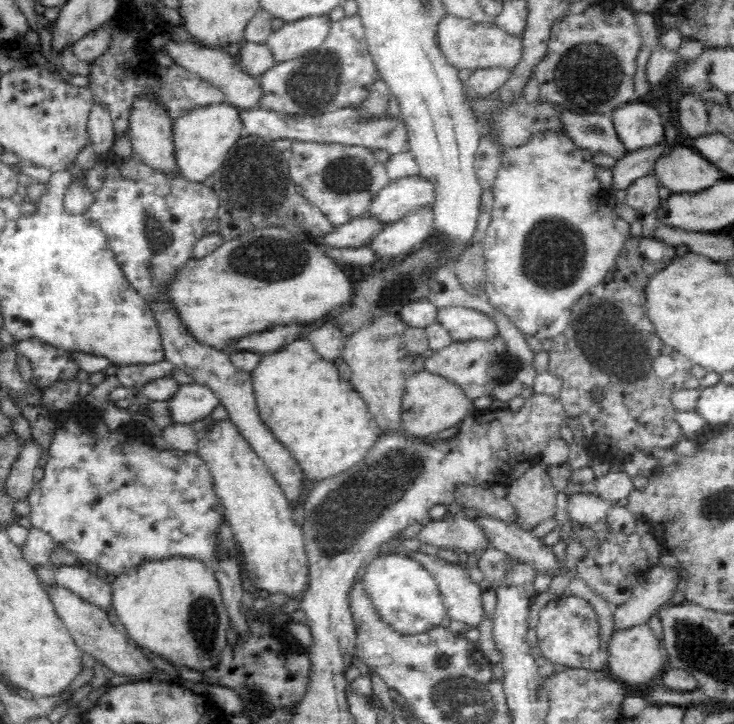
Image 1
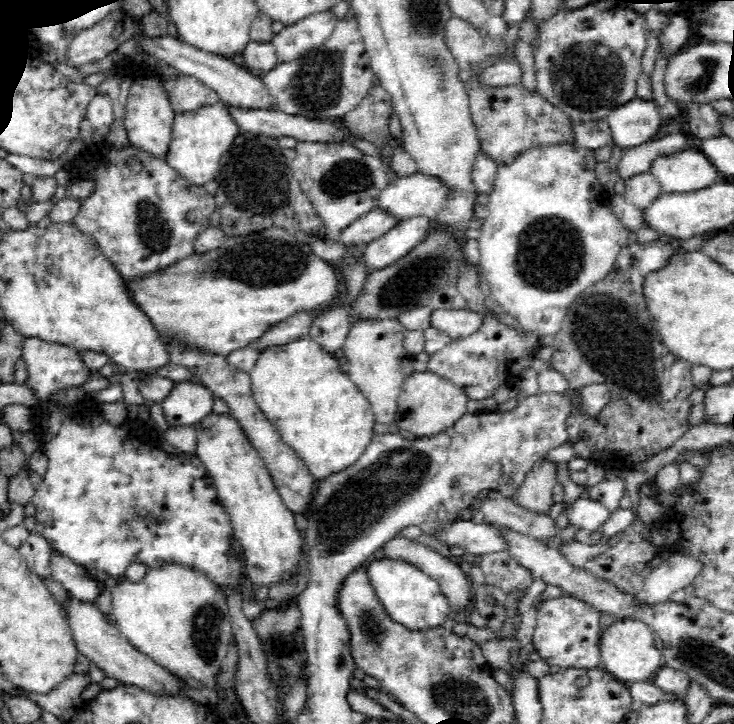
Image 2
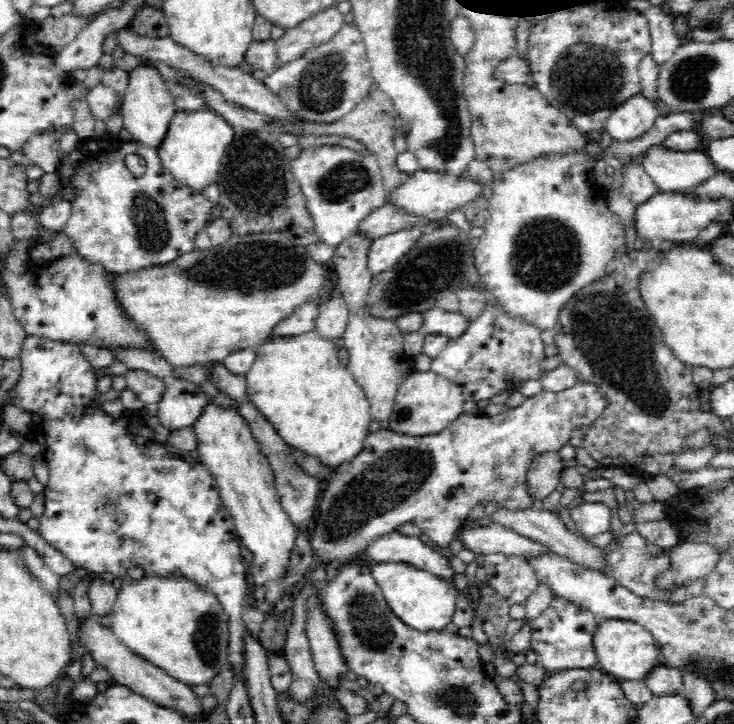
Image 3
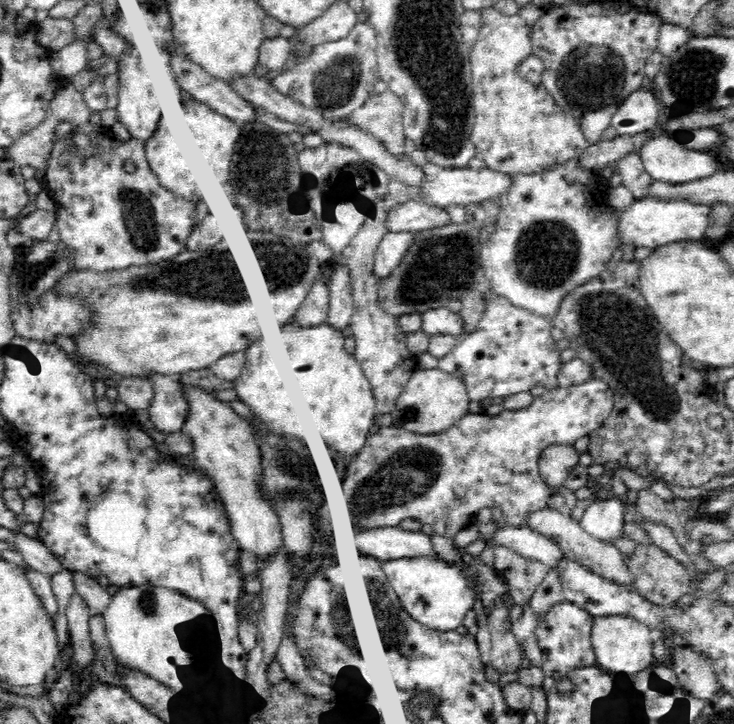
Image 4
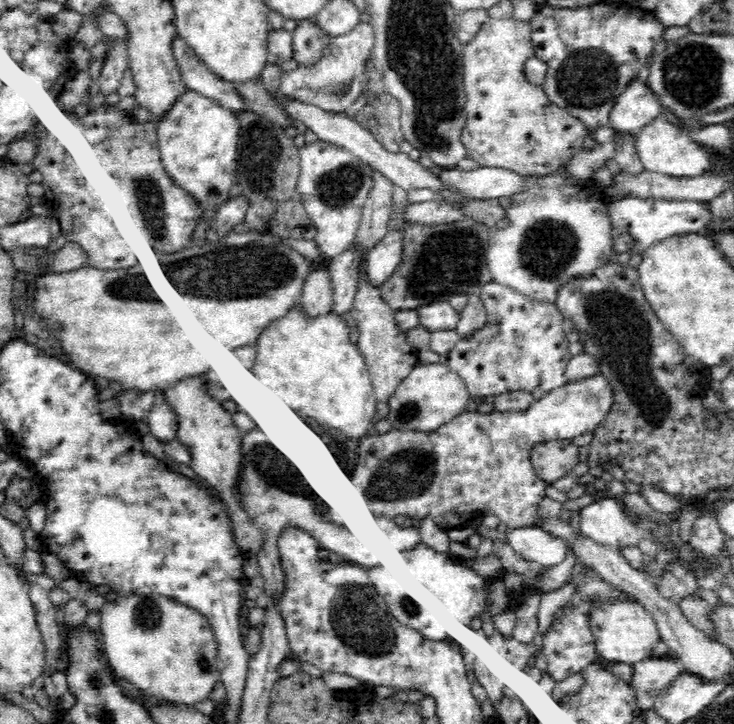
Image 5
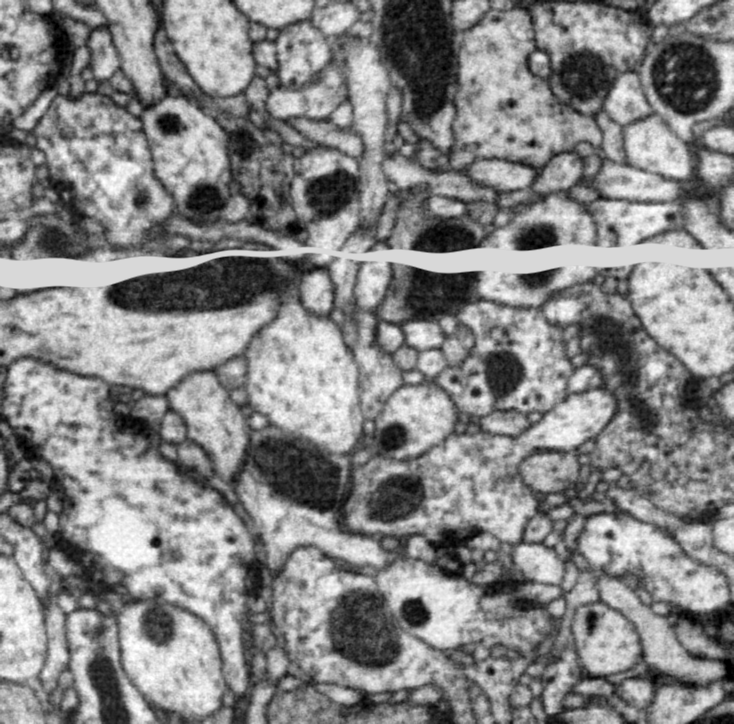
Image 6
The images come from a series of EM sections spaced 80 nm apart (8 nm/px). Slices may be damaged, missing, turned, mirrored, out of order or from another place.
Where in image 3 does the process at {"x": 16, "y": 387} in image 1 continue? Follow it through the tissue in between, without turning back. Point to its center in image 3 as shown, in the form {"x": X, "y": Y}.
{"x": 9, "y": 336}

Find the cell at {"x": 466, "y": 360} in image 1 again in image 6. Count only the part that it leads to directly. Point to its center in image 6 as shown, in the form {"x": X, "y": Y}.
{"x": 519, "y": 362}

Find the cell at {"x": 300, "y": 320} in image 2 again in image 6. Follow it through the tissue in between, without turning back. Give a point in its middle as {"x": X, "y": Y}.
{"x": 317, "y": 291}

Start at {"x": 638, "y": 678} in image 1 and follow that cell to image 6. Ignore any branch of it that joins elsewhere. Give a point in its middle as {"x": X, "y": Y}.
{"x": 608, "y": 644}

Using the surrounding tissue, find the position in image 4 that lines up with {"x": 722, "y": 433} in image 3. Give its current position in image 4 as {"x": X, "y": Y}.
{"x": 730, "y": 430}

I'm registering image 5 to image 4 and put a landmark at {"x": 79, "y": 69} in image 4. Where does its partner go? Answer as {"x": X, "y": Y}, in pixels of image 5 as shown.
{"x": 93, "y": 60}

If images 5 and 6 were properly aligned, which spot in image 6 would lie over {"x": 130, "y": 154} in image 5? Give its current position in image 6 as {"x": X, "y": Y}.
{"x": 122, "y": 151}

